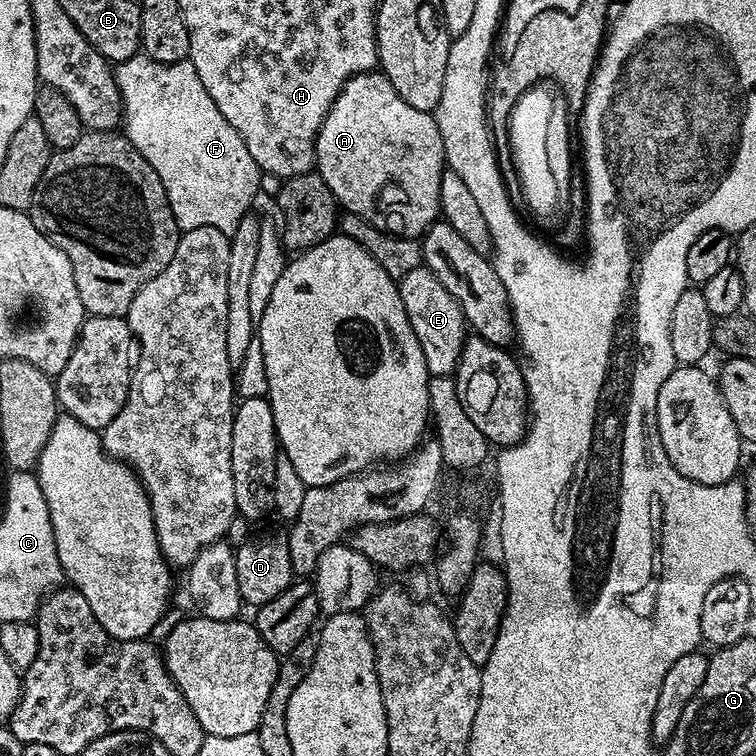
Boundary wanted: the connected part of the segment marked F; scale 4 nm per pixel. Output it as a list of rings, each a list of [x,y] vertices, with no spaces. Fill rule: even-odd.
[[[137,54],[119,61],[114,71],[122,105],[123,135],[136,147],[138,154],[154,166],[158,178],[162,178],[170,210],[174,210],[181,233],[198,226],[214,226],[214,230],[222,230],[222,234],[230,238],[234,230],[238,230],[238,222],[253,211],[252,203],[260,192],[262,173],[254,158],[250,158],[250,150],[246,150],[246,142],[238,130],[222,118],[222,110],[214,106],[214,98],[206,94],[206,86],[202,86],[198,70],[194,70],[189,59],[163,64],[154,62],[154,58],[149,56]]]

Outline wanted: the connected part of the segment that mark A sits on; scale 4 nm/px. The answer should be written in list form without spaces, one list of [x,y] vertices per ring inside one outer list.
[[[379,70],[358,74],[340,88],[316,139],[314,168],[344,212],[358,214],[384,232],[420,238],[440,216],[440,187],[446,161],[436,117],[430,112],[414,110],[414,106],[397,94]]]

